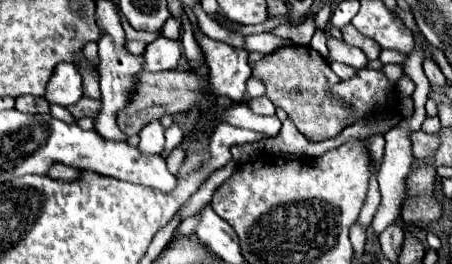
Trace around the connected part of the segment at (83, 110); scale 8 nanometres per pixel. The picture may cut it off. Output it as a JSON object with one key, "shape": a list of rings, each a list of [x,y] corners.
{"shape":[[[81,96],[79,102],[67,106],[67,110],[73,114],[75,120],[83,118],[83,116],[97,116],[101,112],[101,100],[95,100],[95,98],[89,98],[89,96]]]}

